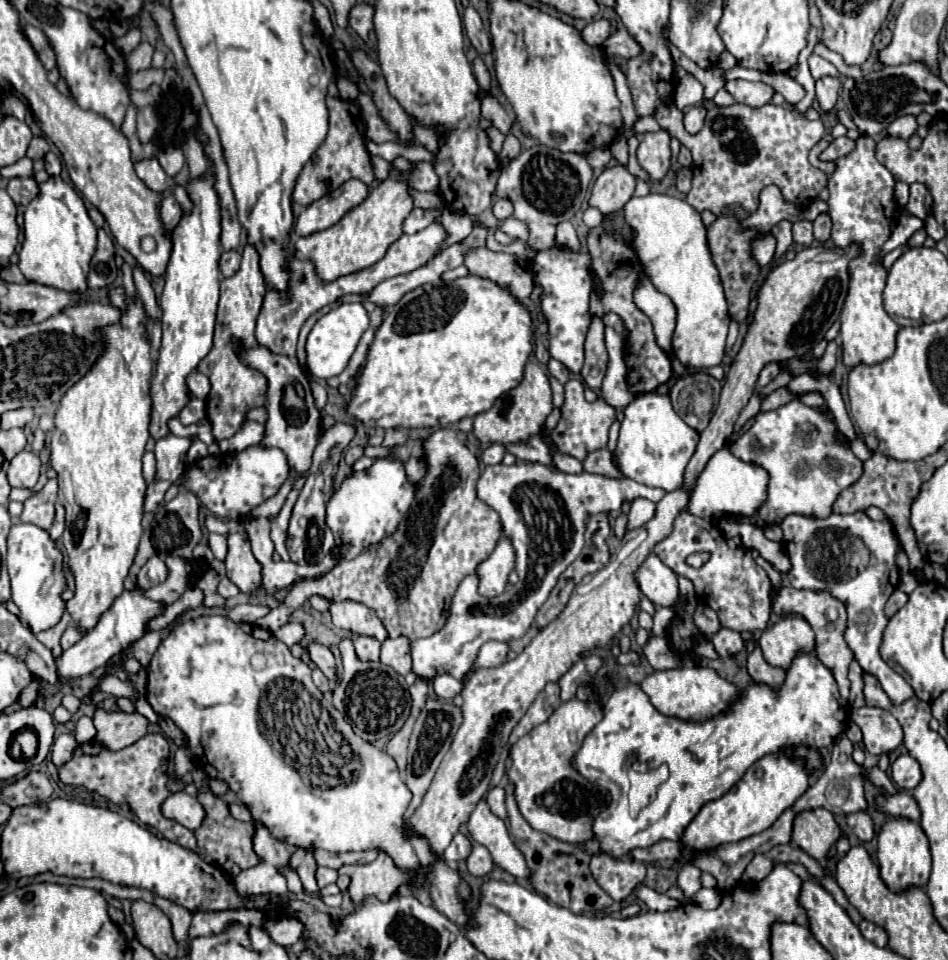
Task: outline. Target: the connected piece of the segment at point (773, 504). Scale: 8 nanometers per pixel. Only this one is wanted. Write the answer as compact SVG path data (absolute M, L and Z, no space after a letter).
M792 399L788 405L774 411L758 413L752 427L730 445L730 451L746 463L760 463L760 467L770 473L768 503L760 507L760 515L756 515L756 519L742 521L764 527L780 523L792 513L828 517L838 493L862 475L862 461L840 441L840 437L842 433L838 431L830 411L824 413L820 409L812 409L798 399Z

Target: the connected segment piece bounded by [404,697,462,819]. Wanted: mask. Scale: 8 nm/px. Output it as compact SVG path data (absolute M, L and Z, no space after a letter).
M436 697L426 699L426 705L416 719L416 725L414 725L414 731L410 737L410 747L408 747L408 767L406 767L404 783L408 785L408 789L412 791L414 797L408 805L408 811L404 813L404 819L408 819L416 811L416 807L420 805L426 789L430 787L430 783L434 779L434 771L438 769L442 757L448 753L452 739L454 739L456 731L460 729L460 725L462 725L462 709L460 707L446 703L442 699L436 699Z

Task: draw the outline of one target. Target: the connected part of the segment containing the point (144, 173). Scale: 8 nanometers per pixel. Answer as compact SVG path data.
M152 157L152 159L140 159L134 163L136 167L136 173L140 179L144 179L144 183L154 189L154 191L171 191L174 185L172 177L168 177L164 173L164 169L160 167L158 159Z

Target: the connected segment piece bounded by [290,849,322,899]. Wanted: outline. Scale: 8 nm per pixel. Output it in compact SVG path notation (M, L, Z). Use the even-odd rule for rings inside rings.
M296 849L290 857L290 867L300 875L300 881L304 885L304 893L308 897L320 899L320 887L316 883L316 859L310 849Z

